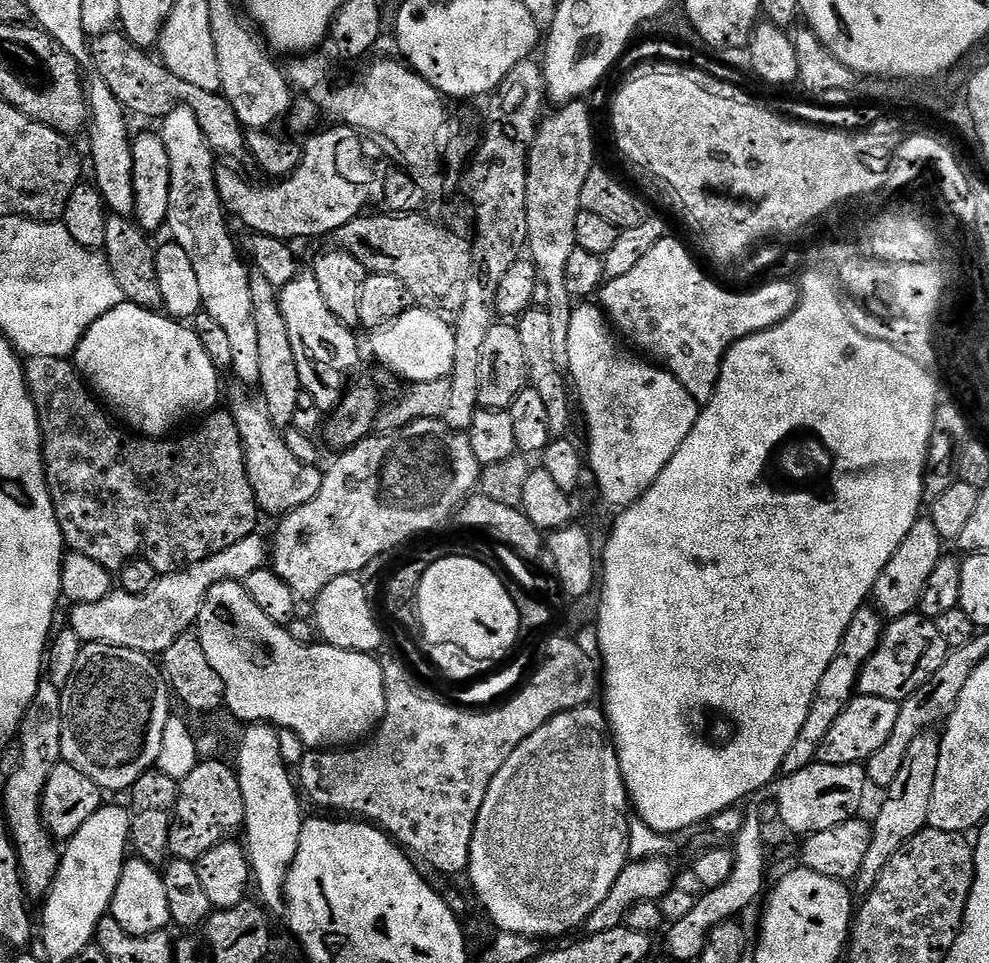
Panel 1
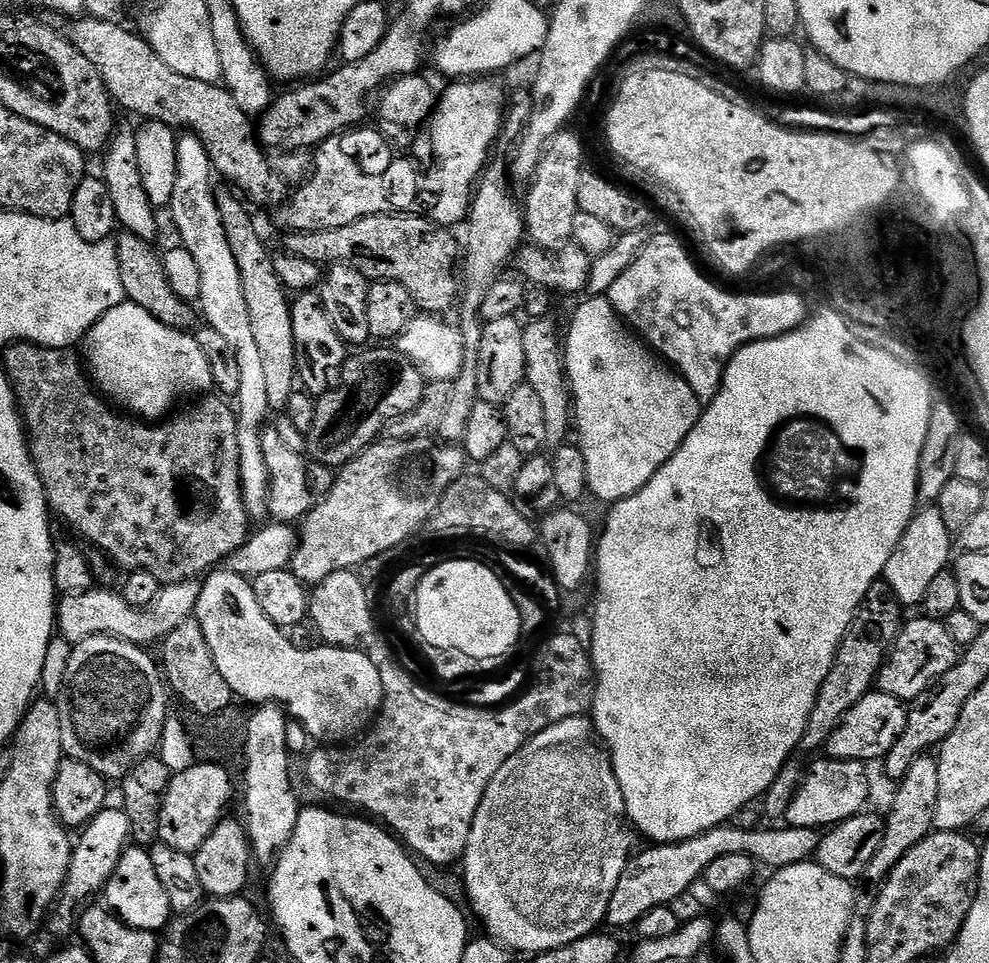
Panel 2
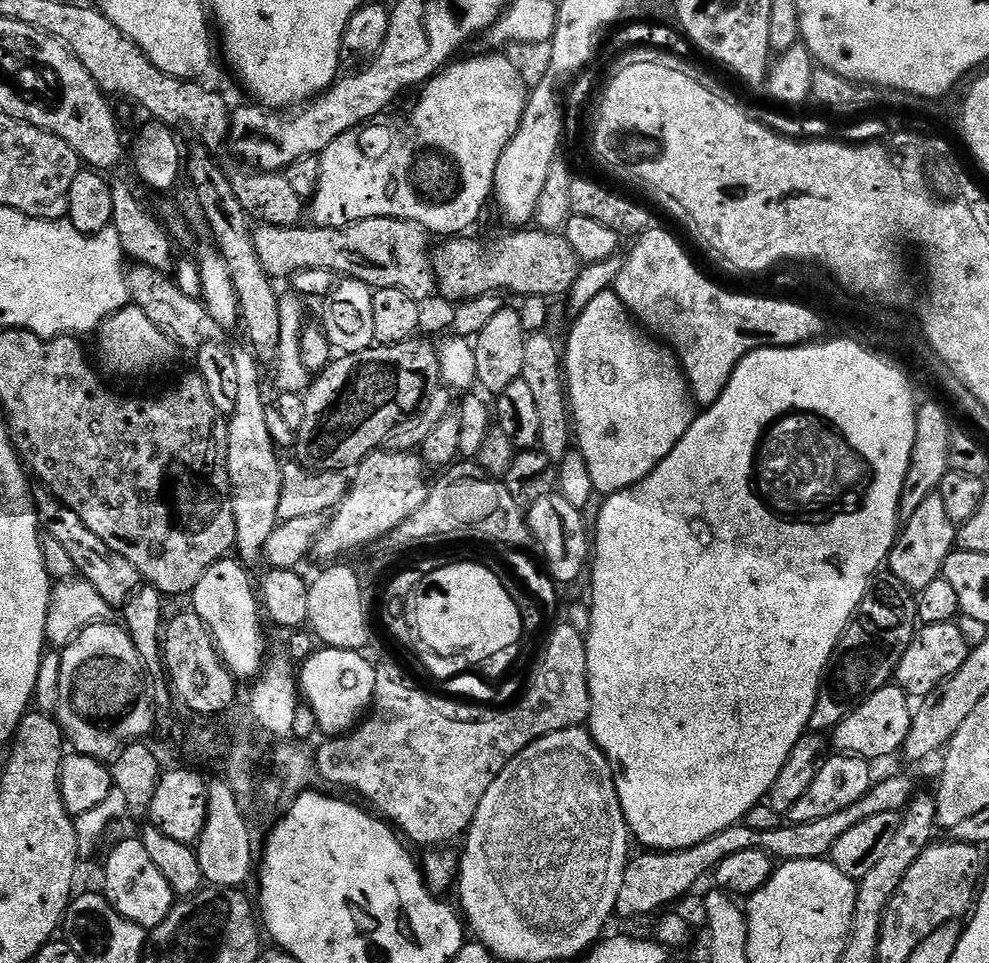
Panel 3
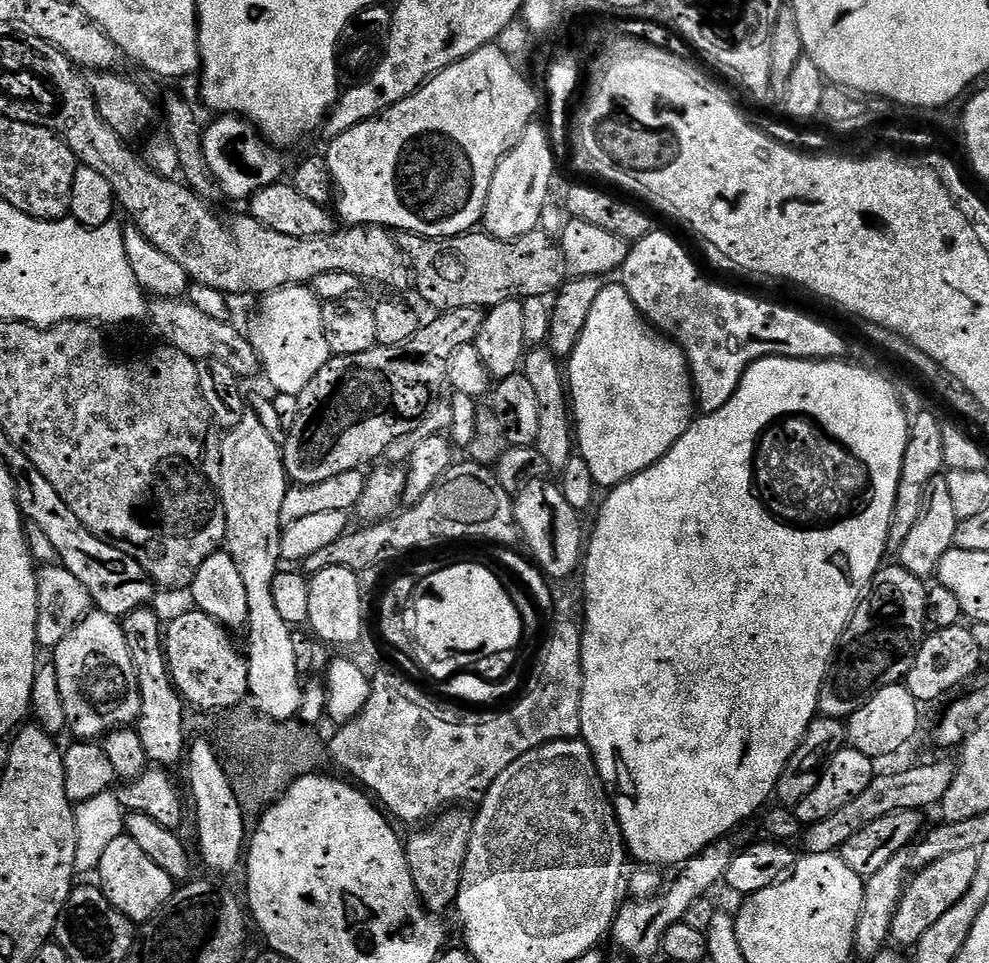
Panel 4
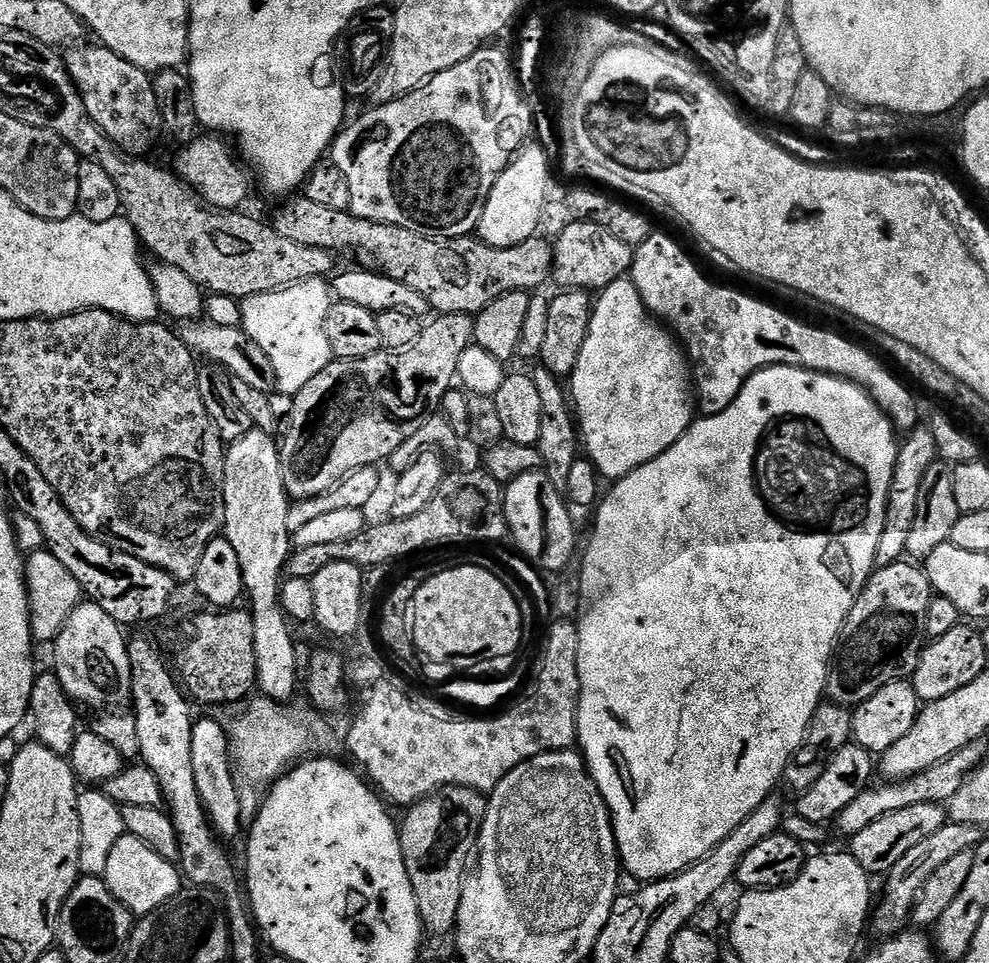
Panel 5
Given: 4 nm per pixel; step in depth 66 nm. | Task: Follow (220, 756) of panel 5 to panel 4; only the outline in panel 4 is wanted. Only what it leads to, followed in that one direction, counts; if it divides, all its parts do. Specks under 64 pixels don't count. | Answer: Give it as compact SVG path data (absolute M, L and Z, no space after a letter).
M211 739L196 740L193 744L191 741L186 752L187 764L188 784L192 787L190 804L196 807L196 840L200 843L200 854L210 871L232 872L239 864L241 867L250 836L244 825L242 806L238 806L238 798L234 798L234 786L230 786L224 763Z

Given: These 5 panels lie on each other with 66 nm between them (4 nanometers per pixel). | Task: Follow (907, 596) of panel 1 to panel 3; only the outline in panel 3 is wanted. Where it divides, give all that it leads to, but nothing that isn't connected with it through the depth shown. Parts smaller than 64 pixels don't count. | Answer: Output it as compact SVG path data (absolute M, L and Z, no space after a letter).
M940 495L928 496L897 535L886 561L887 571L913 594L926 590L930 582L941 579L946 558L956 548L956 530L957 525L952 523L950 514L946 514L946 505Z

